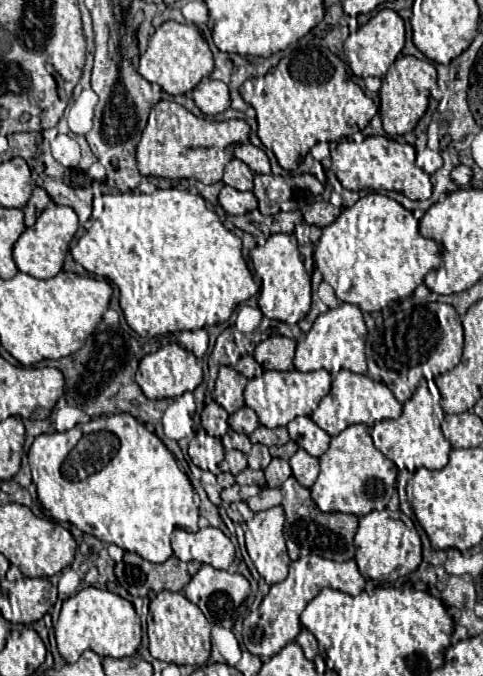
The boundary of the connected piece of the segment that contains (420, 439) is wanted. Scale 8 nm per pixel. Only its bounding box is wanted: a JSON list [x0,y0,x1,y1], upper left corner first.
[371,379,451,471]

